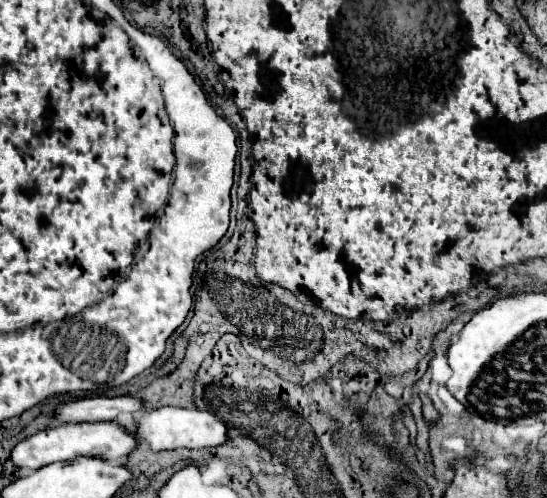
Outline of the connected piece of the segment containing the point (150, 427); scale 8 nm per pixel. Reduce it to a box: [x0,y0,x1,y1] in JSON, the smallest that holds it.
[134,408,228,452]

